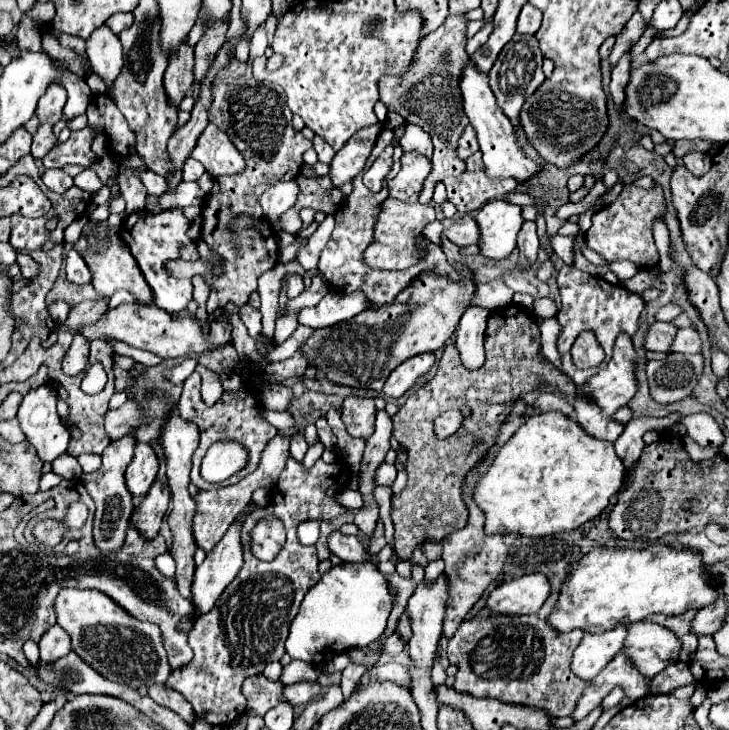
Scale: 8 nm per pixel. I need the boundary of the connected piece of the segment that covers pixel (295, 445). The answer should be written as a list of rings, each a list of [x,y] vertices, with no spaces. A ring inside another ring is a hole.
[[[298,431],[298,433],[292,437],[292,443],[290,443],[290,455],[296,457],[296,461],[302,461],[306,449],[308,449],[308,443],[304,441],[304,433]]]

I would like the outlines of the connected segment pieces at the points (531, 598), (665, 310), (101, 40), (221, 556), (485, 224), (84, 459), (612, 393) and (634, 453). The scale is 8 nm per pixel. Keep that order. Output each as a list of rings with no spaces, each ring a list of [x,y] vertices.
[[[532,573],[498,585],[490,593],[486,607],[490,609],[490,613],[506,615],[538,613],[544,601],[548,599],[550,591],[552,587],[548,585],[548,577],[544,577],[542,573]]]
[[[670,303],[666,306],[662,307],[655,314],[655,318],[657,319],[657,321],[671,322],[682,312],[683,312],[683,310],[679,306],[677,306],[674,303]]]
[[[102,25],[100,29],[92,31],[92,37],[86,41],[86,53],[92,65],[92,71],[98,73],[108,85],[116,79],[124,65],[124,55],[122,55],[122,45],[118,35],[106,29]]]
[[[242,513],[238,515],[232,525],[228,527],[228,533],[224,533],[224,537],[220,539],[220,545],[216,545],[216,549],[212,549],[212,553],[206,555],[204,563],[196,567],[196,573],[194,573],[194,585],[192,585],[192,601],[198,605],[200,609],[200,615],[208,613],[212,609],[212,605],[216,603],[216,599],[220,597],[220,593],[228,587],[228,583],[236,577],[236,573],[242,569],[244,565],[244,547],[242,547],[242,539],[240,539],[240,533],[242,533],[242,527],[244,527],[244,521],[248,519],[250,513]]]
[[[492,199],[478,211],[476,221],[480,227],[480,253],[490,259],[508,257],[524,223],[522,207],[506,199]]]
[[[82,453],[78,457],[78,462],[82,468],[83,473],[91,473],[95,471],[95,467],[101,466],[101,456],[96,454]]]
[[[620,333],[614,345],[614,355],[610,359],[610,363],[596,373],[596,377],[590,379],[590,383],[586,385],[586,393],[602,407],[604,415],[614,415],[620,407],[628,405],[630,399],[636,395],[638,391],[638,357],[636,357],[636,347],[632,343],[632,339],[626,333]]]
[[[670,413],[666,417],[636,417],[624,425],[622,435],[616,439],[616,455],[624,461],[628,469],[636,463],[642,453],[642,435],[650,429],[666,429],[668,425],[680,423],[680,413]]]

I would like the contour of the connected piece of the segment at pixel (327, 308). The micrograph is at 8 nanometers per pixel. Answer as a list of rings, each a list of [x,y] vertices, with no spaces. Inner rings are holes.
[[[326,293],[316,307],[302,309],[298,315],[298,321],[312,329],[320,329],[320,327],[330,327],[334,323],[346,321],[364,309],[368,309],[368,305],[360,293],[358,295]]]

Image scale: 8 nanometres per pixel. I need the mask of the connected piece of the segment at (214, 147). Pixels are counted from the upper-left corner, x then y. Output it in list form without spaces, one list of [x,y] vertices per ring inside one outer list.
[[[208,123],[192,149],[192,157],[206,167],[210,177],[238,175],[244,171],[244,155],[232,145],[228,135],[216,125]]]

